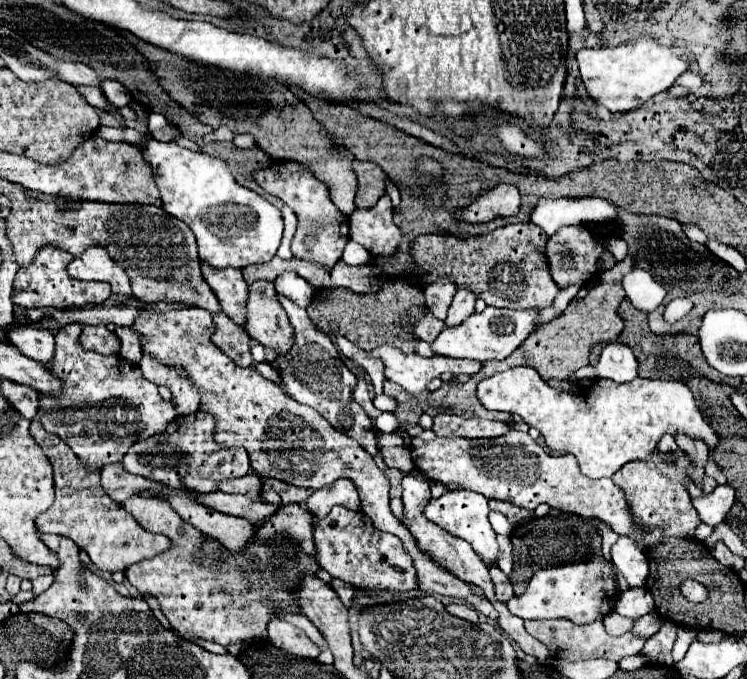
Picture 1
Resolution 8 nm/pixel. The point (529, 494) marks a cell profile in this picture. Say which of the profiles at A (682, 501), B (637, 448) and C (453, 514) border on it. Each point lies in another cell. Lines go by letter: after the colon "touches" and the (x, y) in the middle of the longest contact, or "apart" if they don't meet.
A: touches (626, 501)
B: touches (578, 464)
C: touches (472, 490)

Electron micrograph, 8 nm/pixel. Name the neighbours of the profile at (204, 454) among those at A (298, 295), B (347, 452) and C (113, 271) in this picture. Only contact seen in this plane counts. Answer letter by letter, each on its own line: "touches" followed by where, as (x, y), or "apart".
A: apart
B: touches (222, 444)
C: apart

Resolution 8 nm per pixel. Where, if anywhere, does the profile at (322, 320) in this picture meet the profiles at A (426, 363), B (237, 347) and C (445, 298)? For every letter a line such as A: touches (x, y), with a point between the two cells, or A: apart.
A: touches (393, 346)
B: apart
C: touches (423, 296)

